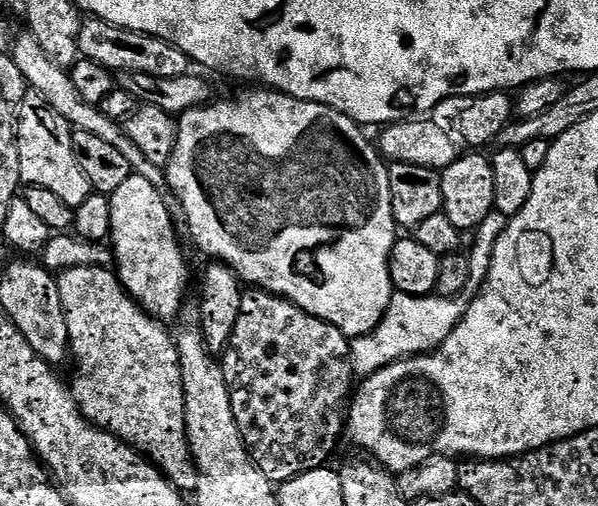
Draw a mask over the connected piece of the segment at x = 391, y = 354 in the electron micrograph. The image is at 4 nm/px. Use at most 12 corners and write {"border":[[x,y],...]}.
{"border":[[394,293],[352,339],[353,373],[432,354],[463,320],[468,293]]}

